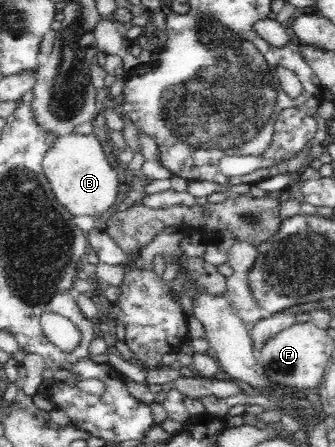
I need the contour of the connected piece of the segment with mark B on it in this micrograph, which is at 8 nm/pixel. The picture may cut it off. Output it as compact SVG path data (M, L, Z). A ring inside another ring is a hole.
M73 132L72 135L57 138L56 145L43 159L42 168L60 205L73 216L99 217L114 203L119 189L118 175L110 165L111 160L107 148L100 144L94 133L79 135Z

